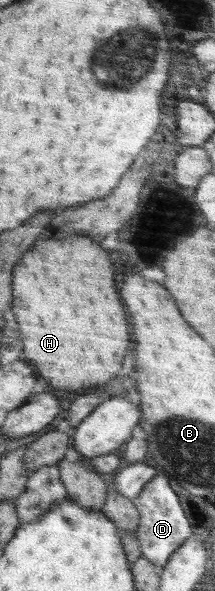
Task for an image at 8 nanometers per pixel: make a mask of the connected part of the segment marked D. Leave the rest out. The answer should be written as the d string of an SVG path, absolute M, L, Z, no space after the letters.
M157 474L152 477L141 490L141 493L132 500L140 515L139 525L136 529L136 537L140 543L140 558L154 564L155 567L163 569L169 562L174 551L192 536L191 524L181 507L179 496L176 494L174 485L169 485L167 477Z

